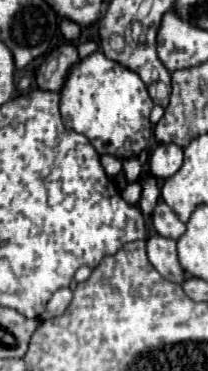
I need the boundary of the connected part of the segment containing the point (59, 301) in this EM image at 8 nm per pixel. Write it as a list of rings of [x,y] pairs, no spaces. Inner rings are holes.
[[[59,289],[57,293],[53,293],[53,297],[49,299],[47,309],[43,313],[43,319],[51,319],[51,317],[57,317],[57,315],[63,315],[65,309],[69,307],[69,303],[71,303],[71,297],[73,297],[71,289]]]

